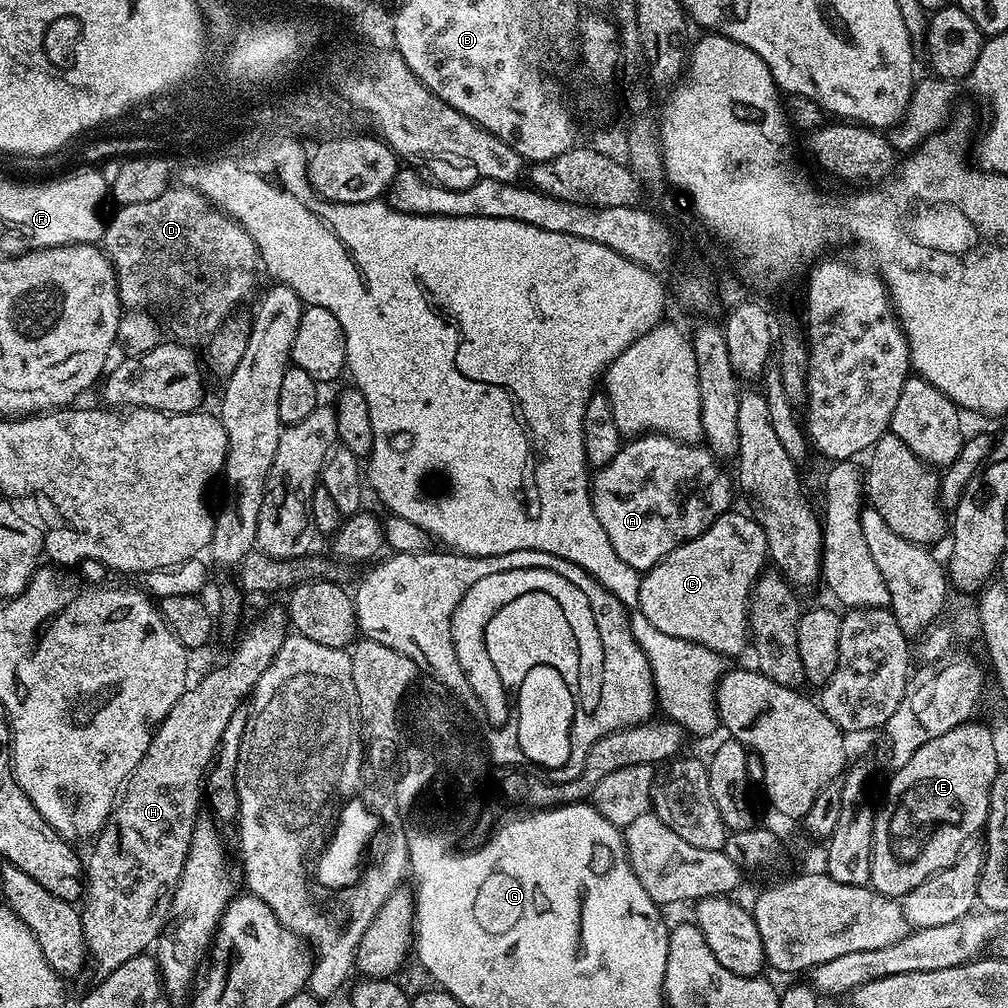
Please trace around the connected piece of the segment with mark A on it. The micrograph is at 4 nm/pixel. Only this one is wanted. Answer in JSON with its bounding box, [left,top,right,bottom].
[590,434,734,574]

